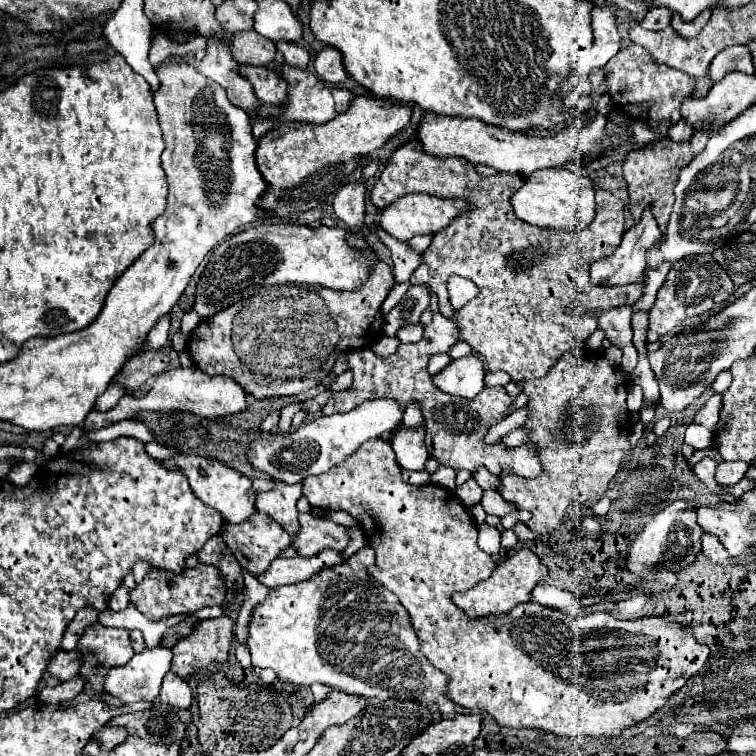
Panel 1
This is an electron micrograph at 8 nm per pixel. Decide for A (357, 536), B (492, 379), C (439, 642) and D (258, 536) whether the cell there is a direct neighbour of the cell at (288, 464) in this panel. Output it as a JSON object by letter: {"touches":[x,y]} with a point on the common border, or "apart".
{"A":"apart","B":"apart","C":{"touches":[346,458]},"D":"apart"}

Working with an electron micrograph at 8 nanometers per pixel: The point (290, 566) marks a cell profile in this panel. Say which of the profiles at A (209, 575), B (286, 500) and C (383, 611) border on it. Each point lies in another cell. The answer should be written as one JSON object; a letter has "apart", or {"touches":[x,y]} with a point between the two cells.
{"A":"apart","B":"apart","C":{"touches":[309,577]}}

